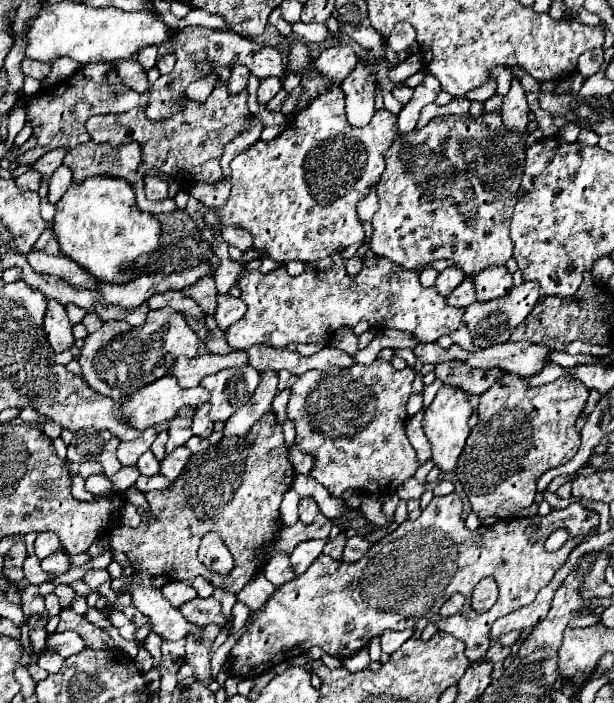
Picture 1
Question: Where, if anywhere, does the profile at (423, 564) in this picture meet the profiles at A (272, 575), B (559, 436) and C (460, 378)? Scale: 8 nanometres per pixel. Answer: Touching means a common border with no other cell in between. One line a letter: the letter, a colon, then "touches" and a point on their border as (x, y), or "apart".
A: touches (285, 581)
B: touches (504, 518)
C: apart

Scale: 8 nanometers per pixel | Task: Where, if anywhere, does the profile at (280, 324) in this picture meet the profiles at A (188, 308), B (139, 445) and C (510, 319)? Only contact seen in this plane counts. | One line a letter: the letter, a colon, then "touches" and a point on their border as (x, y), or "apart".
A: apart
B: apart
C: touches (469, 331)

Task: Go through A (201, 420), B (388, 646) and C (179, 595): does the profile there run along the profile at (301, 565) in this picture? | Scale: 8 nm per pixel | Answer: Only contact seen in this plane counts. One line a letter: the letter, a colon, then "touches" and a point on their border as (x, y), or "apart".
A: apart
B: apart
C: apart

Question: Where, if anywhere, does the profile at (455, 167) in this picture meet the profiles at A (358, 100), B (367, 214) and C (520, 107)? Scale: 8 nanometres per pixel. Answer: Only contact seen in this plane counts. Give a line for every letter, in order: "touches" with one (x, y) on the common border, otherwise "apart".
A: apart
B: touches (377, 204)
C: touches (509, 129)

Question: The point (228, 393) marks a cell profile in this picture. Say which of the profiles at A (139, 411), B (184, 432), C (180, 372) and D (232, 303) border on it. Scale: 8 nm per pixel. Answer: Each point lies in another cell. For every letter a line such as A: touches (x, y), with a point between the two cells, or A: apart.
A: touches (207, 391)
B: apart
C: touches (223, 369)
D: apart

